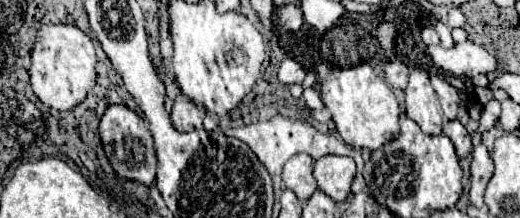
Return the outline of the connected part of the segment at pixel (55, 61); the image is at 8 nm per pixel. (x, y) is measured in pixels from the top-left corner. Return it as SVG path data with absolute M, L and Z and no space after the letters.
M48 24L42 26L36 34L36 42L32 48L32 68L30 68L30 84L40 102L54 110L70 110L78 106L88 90L96 84L96 52L90 36L82 32L78 26L70 24Z

